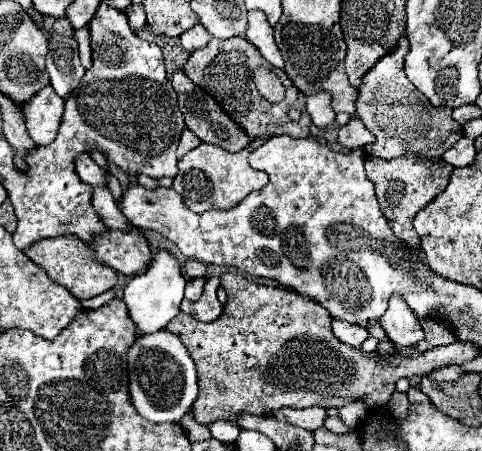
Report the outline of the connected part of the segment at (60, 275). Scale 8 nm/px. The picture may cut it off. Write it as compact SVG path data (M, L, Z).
M59 236L59 238L51 238L51 240L39 240L25 254L37 266L41 266L53 282L65 286L79 300L93 298L101 292L111 290L117 284L117 272L109 266L95 262L91 248L83 240L79 240L77 236Z

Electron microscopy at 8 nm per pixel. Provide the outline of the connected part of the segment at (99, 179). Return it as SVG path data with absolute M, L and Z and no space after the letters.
M81 154L81 156L75 158L75 170L77 170L77 174L81 176L81 180L87 182L87 184L91 184L91 186L95 186L95 184L107 184L107 180L105 180L105 170L99 168L99 166L91 160L89 154Z

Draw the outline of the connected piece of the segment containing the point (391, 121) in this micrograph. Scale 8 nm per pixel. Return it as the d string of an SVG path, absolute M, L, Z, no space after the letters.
M403 34L397 46L381 56L377 64L363 76L355 102L357 116L363 120L367 130L377 138L373 144L365 146L365 152L377 158L391 160L401 156L405 150L419 152L419 156L427 158L441 158L447 148L451 148L461 136L461 124L451 118L449 108L435 108L429 100L409 82L403 70L403 60L409 48L409 40Z

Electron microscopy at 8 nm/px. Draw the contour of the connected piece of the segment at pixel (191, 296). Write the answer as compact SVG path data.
M205 278L189 280L185 286L185 298L187 300L199 300L199 296L203 294L203 284L205 284Z

